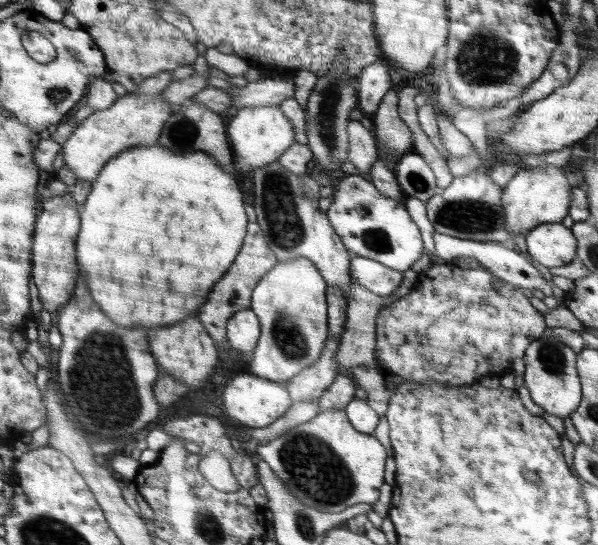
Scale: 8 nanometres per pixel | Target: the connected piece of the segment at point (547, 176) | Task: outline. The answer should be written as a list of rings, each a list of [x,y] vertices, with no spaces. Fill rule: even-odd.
[[[524,167],[507,183],[503,189],[505,221],[508,232],[511,232],[511,240],[518,234],[526,236],[541,223],[559,223],[571,209],[574,199],[573,188],[567,182],[567,170],[565,168],[530,168]]]

